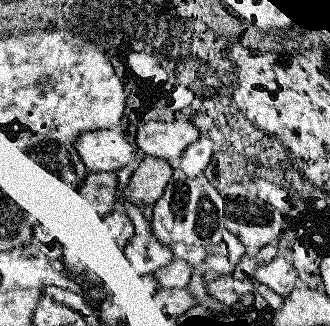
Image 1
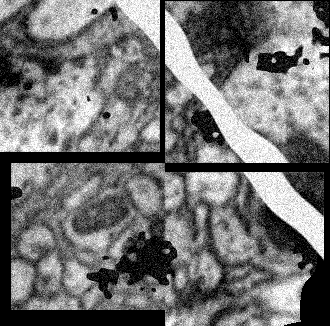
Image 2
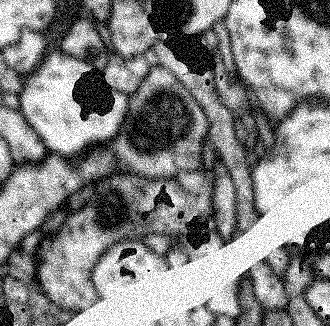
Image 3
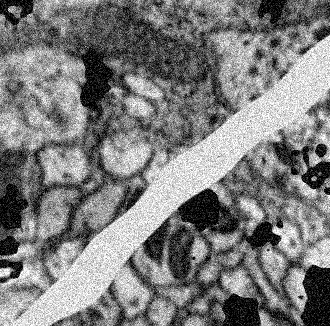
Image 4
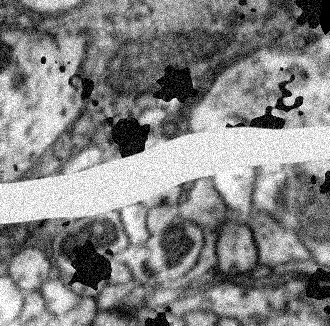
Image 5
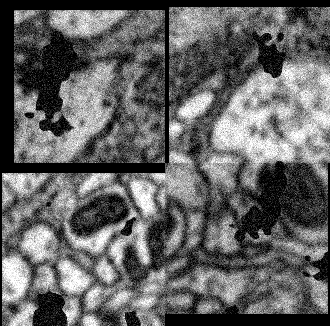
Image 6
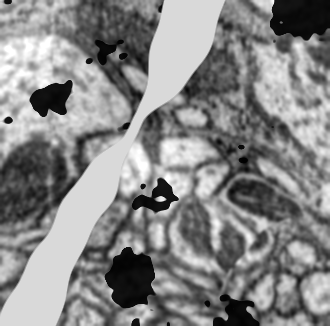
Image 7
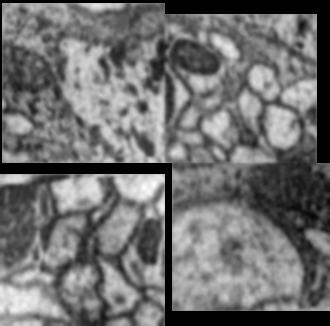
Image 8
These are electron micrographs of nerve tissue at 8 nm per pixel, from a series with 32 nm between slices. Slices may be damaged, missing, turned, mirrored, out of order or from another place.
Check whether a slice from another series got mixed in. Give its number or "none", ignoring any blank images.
3

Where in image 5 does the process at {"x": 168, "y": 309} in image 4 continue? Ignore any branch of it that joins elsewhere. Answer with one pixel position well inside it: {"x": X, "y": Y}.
{"x": 201, "y": 319}

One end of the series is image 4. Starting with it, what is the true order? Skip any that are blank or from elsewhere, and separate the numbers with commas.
4, 8, 1, 2, 7, 6, 5

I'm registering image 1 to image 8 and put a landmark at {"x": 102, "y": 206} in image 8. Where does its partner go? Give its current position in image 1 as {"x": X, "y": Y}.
{"x": 128, "y": 164}

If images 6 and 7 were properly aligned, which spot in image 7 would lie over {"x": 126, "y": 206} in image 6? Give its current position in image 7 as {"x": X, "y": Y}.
{"x": 231, "y": 190}

